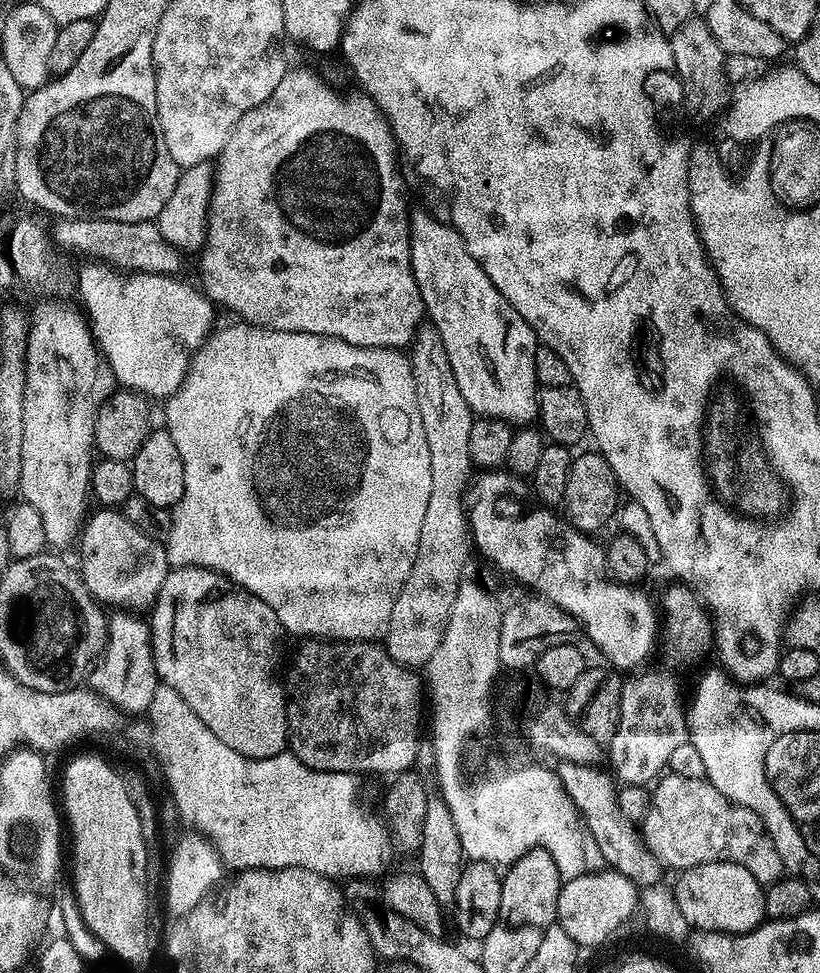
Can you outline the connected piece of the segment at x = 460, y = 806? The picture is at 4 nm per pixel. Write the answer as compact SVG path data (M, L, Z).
M524 766L524 776L516 776L508 792L504 792L504 788L488 788L488 792L464 792L464 788L460 788L460 780L443 780L440 786L450 814L454 818L454 827L458 830L458 842L462 842L462 850L469 861L481 860L493 866L511 866L527 854L529 849L544 848L550 854L550 858L554 858L554 866L558 866L561 881L585 875L586 832L570 794L566 792L559 775L551 770L551 767L544 766L541 772L529 772Z

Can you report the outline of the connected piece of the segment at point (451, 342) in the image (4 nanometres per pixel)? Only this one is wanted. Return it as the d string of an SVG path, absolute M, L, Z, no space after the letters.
M428 216L415 217L410 224L412 269L427 319L442 334L458 390L477 417L493 416L513 426L531 425L540 410L534 374L536 331L498 294L451 223Z

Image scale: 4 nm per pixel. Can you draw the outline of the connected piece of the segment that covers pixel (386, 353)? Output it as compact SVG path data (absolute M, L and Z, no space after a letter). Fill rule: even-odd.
M232 322L229 328L213 331L208 339L201 344L195 352L188 373L180 383L180 388L173 396L167 397L168 424L166 431L170 438L174 438L174 446L178 446L178 454L182 454L182 466L186 474L186 486L183 498L171 509L172 525L170 526L170 538L166 542L168 549L168 563L172 568L209 568L211 572L221 572L236 584L241 584L247 592L252 592L266 606L278 614L278 622L285 633L293 632L299 638L331 638L340 642L376 642L387 633L388 619L394 610L394 602L414 566L414 558L418 554L418 538L422 534L422 518L426 518L426 502L430 502L430 450L426 446L426 430L422 430L422 414L418 410L418 394L416 383L412 373L412 361L403 351L394 348L363 348L354 346L345 340L339 340L333 336L319 336L318 334L306 334L305 332L279 332L273 328L260 328L257 324L245 324Z

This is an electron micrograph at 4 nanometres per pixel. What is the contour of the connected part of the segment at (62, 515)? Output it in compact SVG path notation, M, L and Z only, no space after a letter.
M79 311L73 315L55 313L51 323L56 325L56 336L60 340L39 340L45 335L45 325L31 330L28 339L28 355L25 358L25 394L21 404L22 446L21 486L19 495L23 503L34 506L42 517L46 529L46 545L49 549L60 550L75 541L82 531L82 525L89 511L90 485L94 467L94 422L97 401L92 401L92 387L96 384L96 356L98 344L87 319Z

